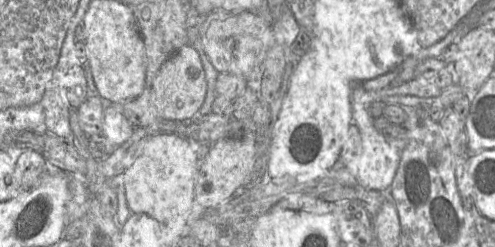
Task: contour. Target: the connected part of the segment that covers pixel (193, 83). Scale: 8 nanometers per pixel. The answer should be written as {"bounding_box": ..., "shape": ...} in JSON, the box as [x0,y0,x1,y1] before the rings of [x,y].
{"bounding_box":[151,45,207,121],"shape":[[[193,45],[183,46],[162,64],[151,85],[151,92],[154,106],[164,119],[190,121],[198,114],[205,100],[207,82],[200,55]]]}

